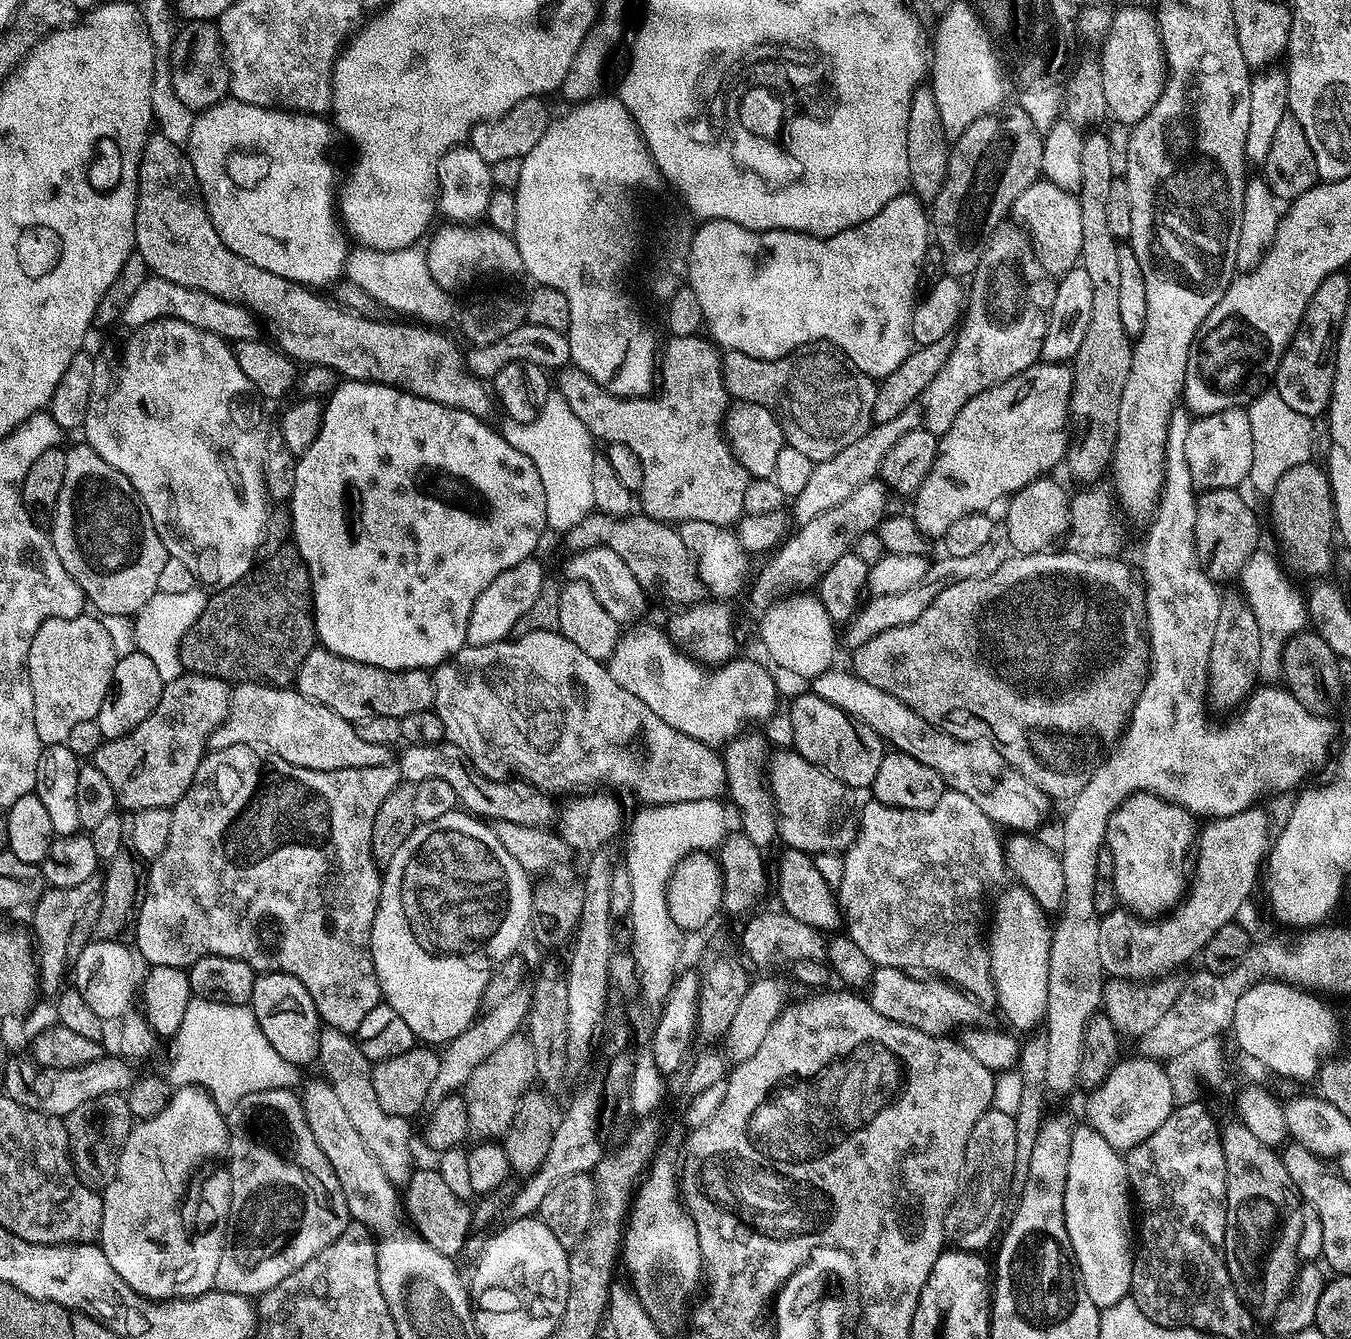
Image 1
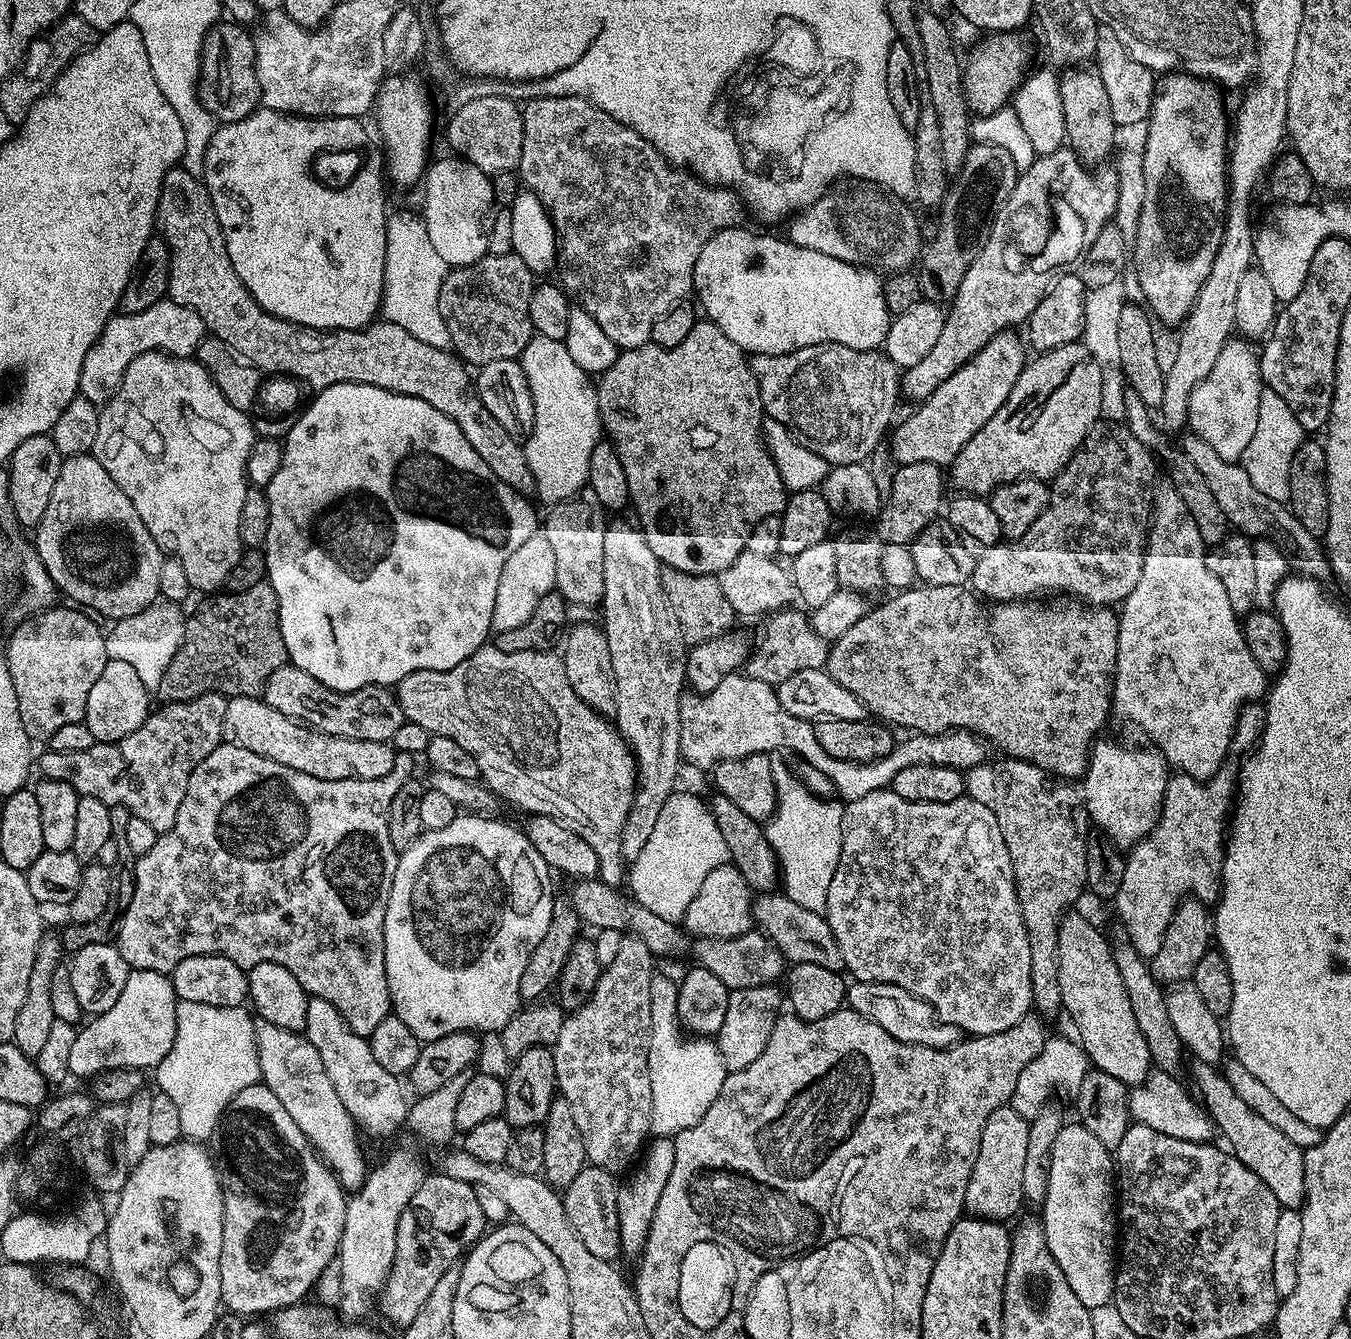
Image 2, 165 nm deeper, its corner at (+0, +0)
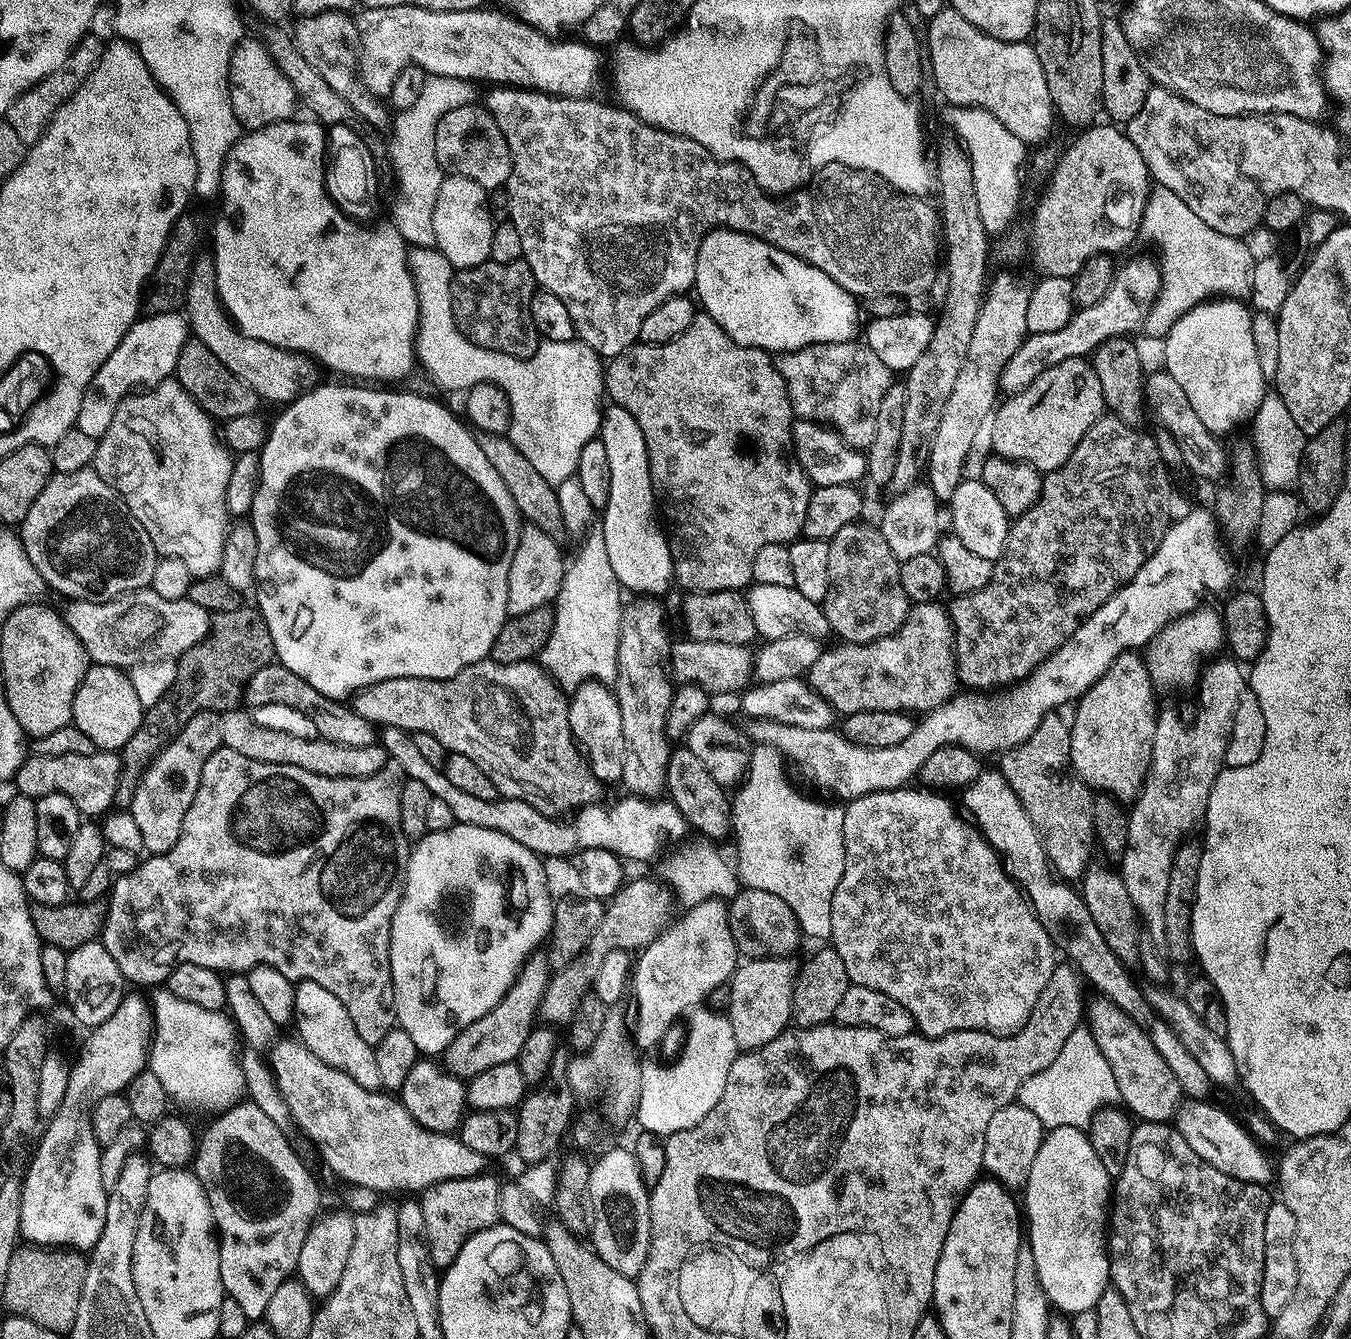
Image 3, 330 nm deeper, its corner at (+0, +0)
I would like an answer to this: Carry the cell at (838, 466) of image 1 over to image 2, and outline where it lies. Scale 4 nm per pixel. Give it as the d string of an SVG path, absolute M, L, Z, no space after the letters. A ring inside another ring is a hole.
M1005 330L990 338L990 342L978 350L973 360L946 378L946 382L942 382L942 386L938 386L938 390L934 390L934 394L930 394L930 398L917 407L920 408L917 412L910 413L900 425L897 423L891 429L890 449L897 465L914 462L951 465L970 438L998 413L1006 398L1010 398L1014 382L1018 382L1026 363L1025 341L1021 337L1020 341L1014 333Z

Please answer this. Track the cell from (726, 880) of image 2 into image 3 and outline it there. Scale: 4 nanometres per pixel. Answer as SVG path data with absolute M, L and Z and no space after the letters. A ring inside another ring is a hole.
M704 898L696 904L681 920L673 919L665 928L664 933L647 948L639 953L634 964L634 975L630 984L636 988L636 1020L634 1016L634 1039L637 1049L652 1048L668 1032L668 1027L679 1018L683 1012L691 1010L695 1004L703 1005L714 986L729 983L733 972L738 967L738 953L734 934L730 934L728 921L728 904L723 899Z

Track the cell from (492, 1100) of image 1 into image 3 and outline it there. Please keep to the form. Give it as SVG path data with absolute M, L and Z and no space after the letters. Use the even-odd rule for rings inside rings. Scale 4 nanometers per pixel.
M634 878L629 879L624 887L619 888L607 901L601 924L594 930L582 952L569 965L553 971L546 986L546 994L540 1002L539 1019L552 1026L571 1024L582 998L592 992L592 983L598 969L602 967L602 961L606 959L606 954L610 954L610 950L631 953L628 944L636 944L640 950L647 948L644 940L648 943L654 942L654 938L661 936L670 923L670 916L664 912L664 908L673 911L672 892L664 896L664 892L656 888L656 879L652 884L637 884Z

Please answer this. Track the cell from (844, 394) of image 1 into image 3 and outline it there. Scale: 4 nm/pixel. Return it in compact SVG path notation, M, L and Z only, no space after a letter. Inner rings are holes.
M867 343L811 344L793 352L781 352L775 357L776 369L786 382L793 413L799 419L812 420L833 429L851 448L867 450L874 441L878 408L890 385L890 369L868 348Z

